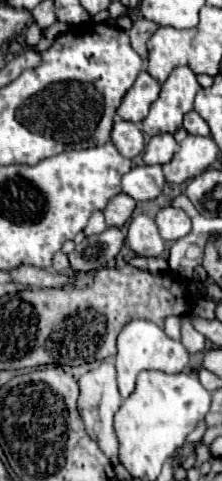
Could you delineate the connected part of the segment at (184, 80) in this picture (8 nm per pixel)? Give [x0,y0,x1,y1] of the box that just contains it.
[143,67,201,137]

